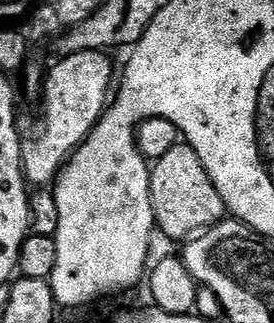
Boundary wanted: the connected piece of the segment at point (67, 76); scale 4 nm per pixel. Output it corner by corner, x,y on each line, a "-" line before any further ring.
102,51
73,53
62,56
58,60
59,64
51,72
46,72
41,92
43,112
35,127
35,139
22,140
23,173
28,184
36,183
39,187
46,183
47,186
54,184
64,163
98,125
99,118
109,106
109,96
113,91
111,57

